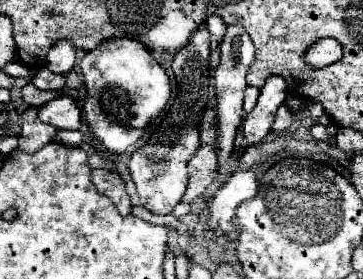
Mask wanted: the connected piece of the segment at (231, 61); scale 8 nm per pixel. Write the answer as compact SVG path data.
M241 24L235 26L227 26L227 32L223 36L221 42L221 62L215 70L215 92L217 92L217 158L219 158L219 172L223 174L229 168L229 156L233 150L233 142L235 142L235 132L241 124L243 118L243 94L245 94L245 74L251 66L255 58L255 48L253 42L249 38L249 34L245 32L245 28Z

